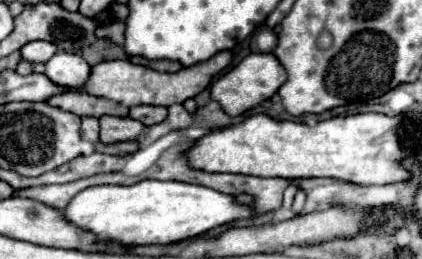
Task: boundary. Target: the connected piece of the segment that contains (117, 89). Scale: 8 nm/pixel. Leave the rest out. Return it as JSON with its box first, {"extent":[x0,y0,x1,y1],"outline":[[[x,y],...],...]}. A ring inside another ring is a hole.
{"extent":[84,50,232,106],"outline":[[[224,50],[212,56],[206,62],[194,64],[190,68],[182,68],[174,74],[160,74],[152,68],[130,64],[128,60],[106,60],[92,68],[92,74],[84,86],[84,92],[110,98],[114,102],[120,102],[124,106],[138,106],[138,104],[152,104],[152,106],[172,106],[172,104],[184,104],[188,98],[198,96],[216,74],[220,74],[232,60],[232,52]]]}

